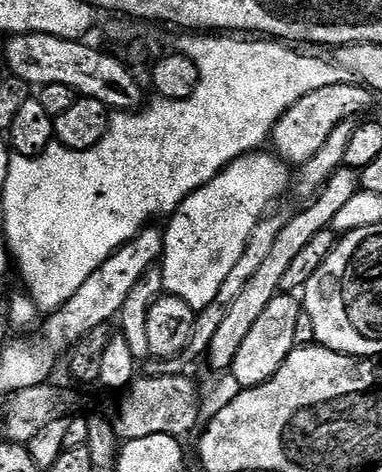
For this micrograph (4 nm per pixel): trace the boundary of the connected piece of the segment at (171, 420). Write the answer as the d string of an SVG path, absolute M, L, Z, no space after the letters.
M145 375L134 380L122 397L125 398L113 421L113 430L122 442L149 435L169 435L181 439L184 438L184 433L191 432L193 428L196 430L201 421L203 397L202 394L197 394L197 385L189 375Z

